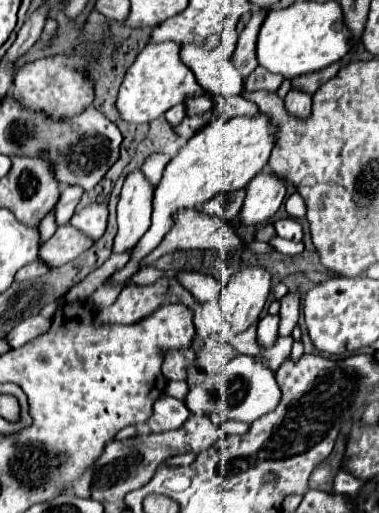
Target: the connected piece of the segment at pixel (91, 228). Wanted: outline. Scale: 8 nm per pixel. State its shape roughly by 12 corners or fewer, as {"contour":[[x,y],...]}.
{"contour":[[90,204],[70,224],[96,242],[106,230],[108,208]]}

